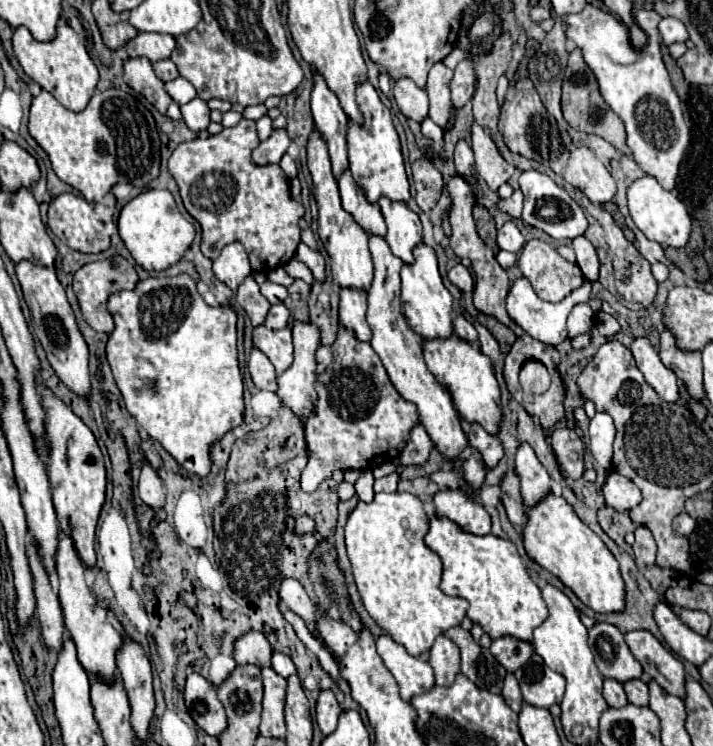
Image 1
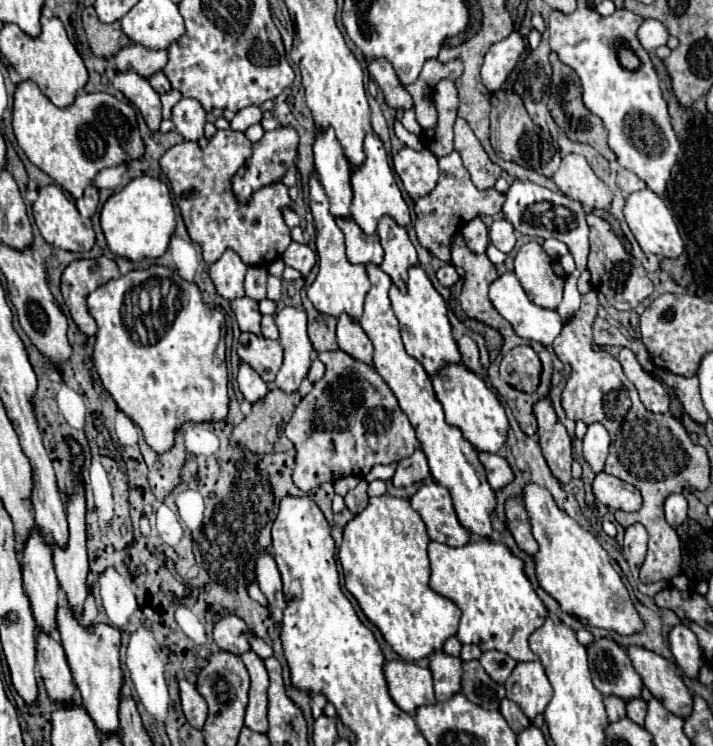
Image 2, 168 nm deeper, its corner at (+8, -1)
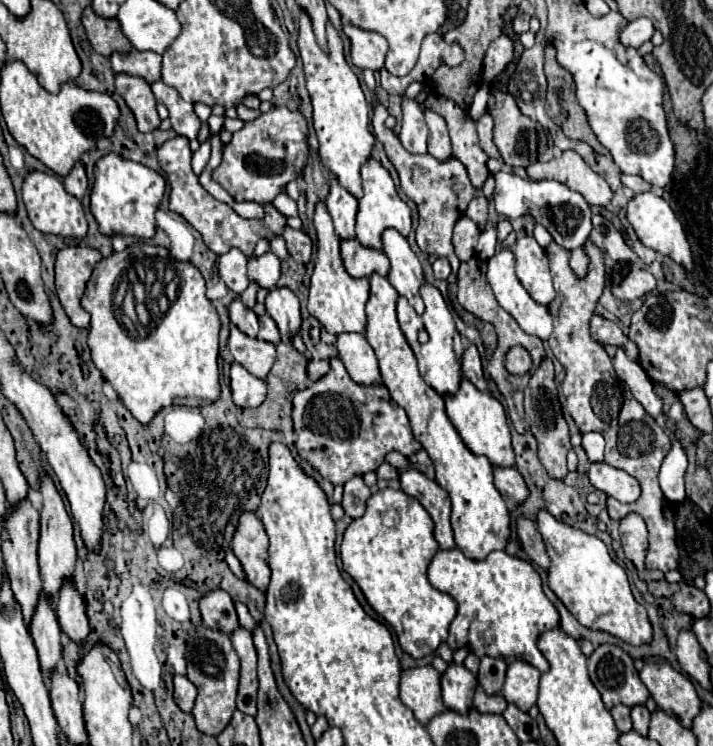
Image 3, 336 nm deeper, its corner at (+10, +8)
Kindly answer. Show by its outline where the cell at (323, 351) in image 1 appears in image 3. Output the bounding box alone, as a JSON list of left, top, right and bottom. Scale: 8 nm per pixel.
[308,360,330,382]

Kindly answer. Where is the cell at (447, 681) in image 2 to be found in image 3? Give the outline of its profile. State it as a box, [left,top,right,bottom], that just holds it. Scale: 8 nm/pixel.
[442,664,476,714]

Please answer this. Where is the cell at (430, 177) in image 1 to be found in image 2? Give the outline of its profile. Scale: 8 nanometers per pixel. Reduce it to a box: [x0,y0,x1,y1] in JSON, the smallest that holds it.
[394,147,438,199]

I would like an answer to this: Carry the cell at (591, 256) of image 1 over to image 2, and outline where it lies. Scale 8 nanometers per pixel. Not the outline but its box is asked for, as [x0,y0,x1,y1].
[542,239,568,259]

